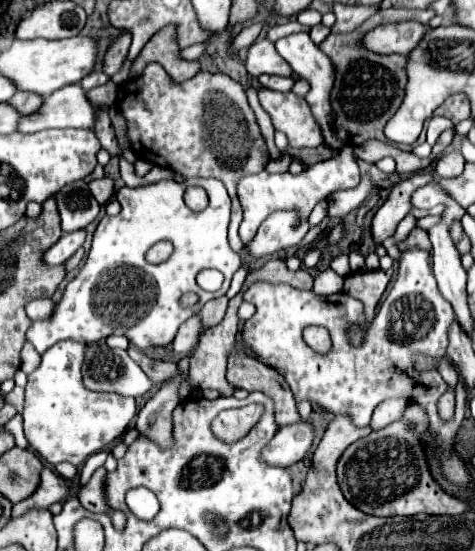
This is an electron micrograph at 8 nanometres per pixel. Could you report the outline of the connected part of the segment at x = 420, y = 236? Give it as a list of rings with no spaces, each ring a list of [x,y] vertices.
[[[415,227],[403,241],[397,243],[397,249],[399,251],[407,251],[407,249],[423,249],[429,253],[429,263],[431,263],[431,241],[429,241],[429,235],[425,229],[419,229]]]

